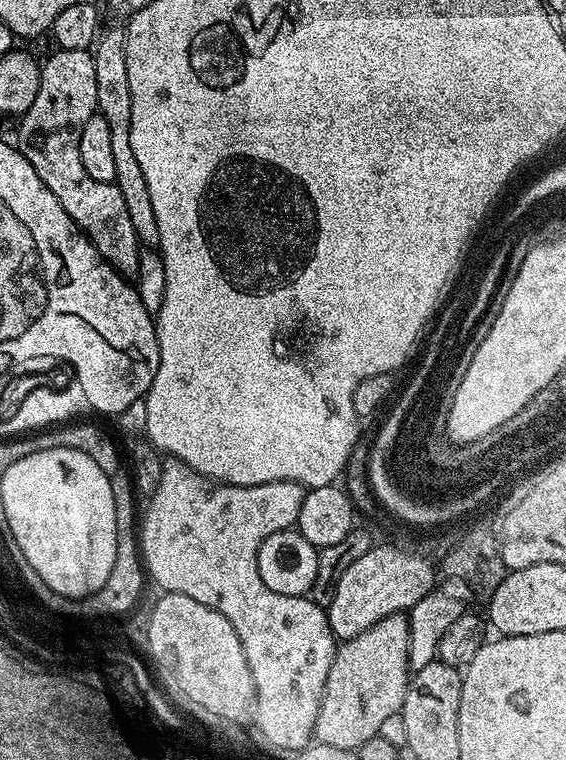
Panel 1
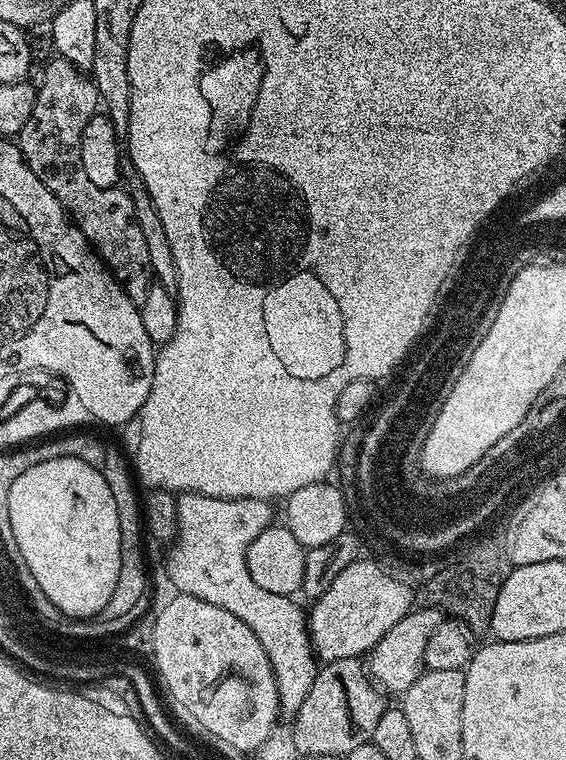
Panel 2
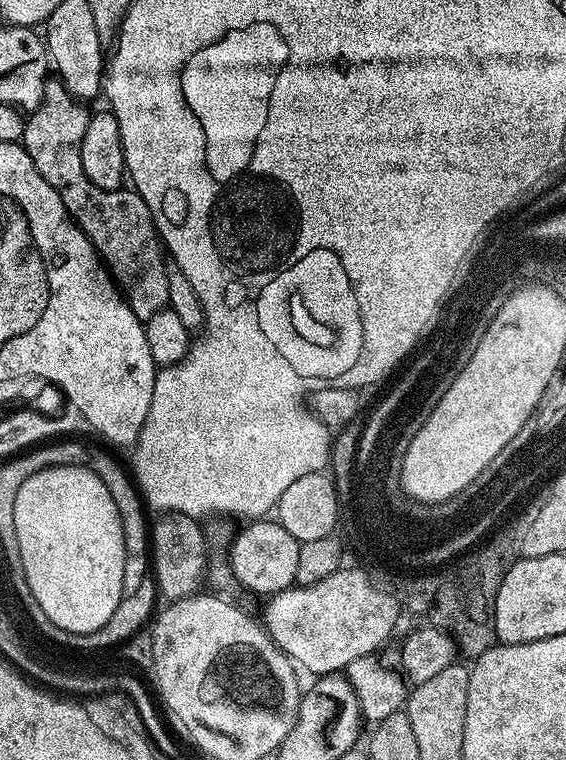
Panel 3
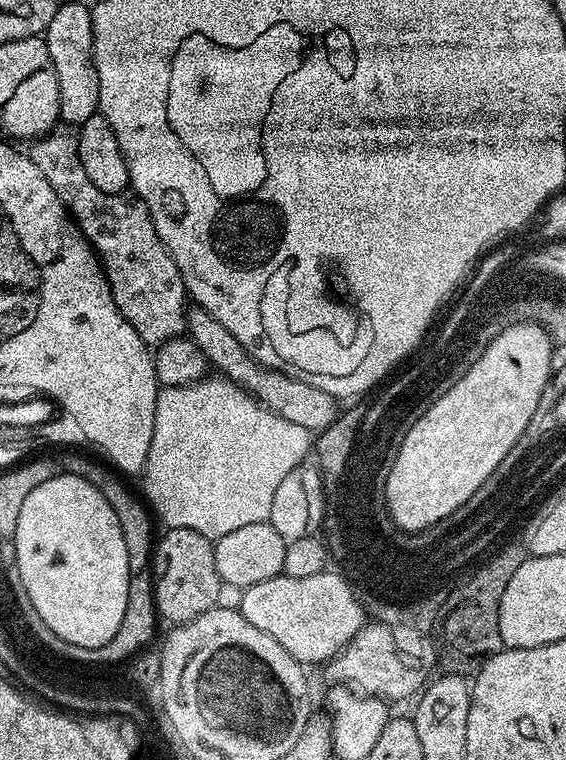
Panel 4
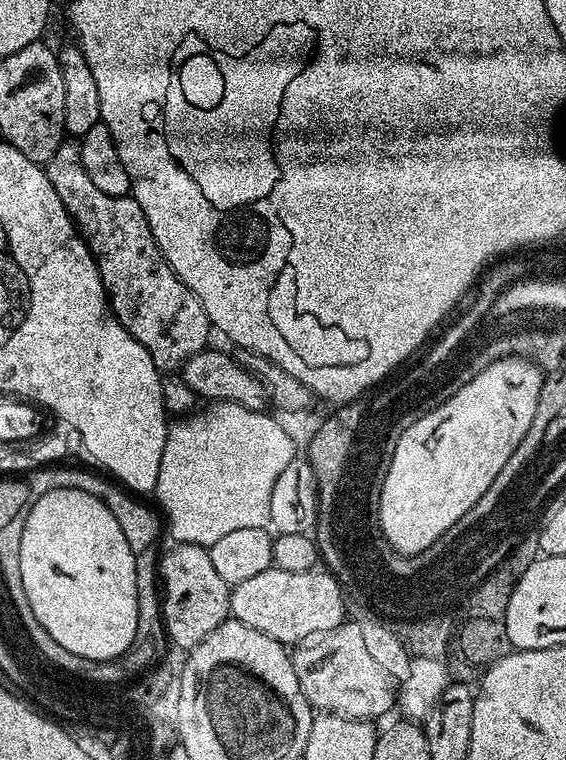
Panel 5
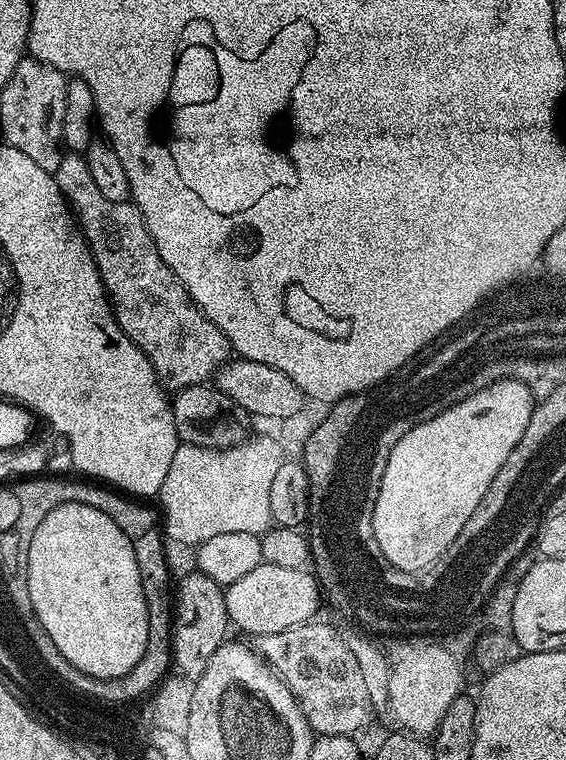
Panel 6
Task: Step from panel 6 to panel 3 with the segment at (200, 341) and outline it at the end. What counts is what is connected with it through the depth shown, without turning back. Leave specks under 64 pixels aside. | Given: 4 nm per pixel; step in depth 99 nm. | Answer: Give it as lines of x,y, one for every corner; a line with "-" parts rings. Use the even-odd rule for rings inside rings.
45,80
42,102
25,119
22,147
38,174
42,174
58,198
62,198
62,206
66,206
72,221
95,246
120,295
143,322
168,308
166,260
160,257
162,244
158,239
156,221
144,199
134,190
107,192
86,178
80,161
80,143
82,134
86,134
90,112
84,108
87,107
81,101
69,95
61,80

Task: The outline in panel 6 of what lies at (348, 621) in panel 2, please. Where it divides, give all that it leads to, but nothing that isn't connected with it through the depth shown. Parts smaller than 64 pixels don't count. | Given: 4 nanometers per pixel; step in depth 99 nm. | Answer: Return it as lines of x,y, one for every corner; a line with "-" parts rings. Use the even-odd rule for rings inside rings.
261,562
246,578
224,588
228,619
253,638
274,634
290,626
307,624
313,619
316,607
322,603
322,589
311,571
304,568
288,569
287,566
270,566

